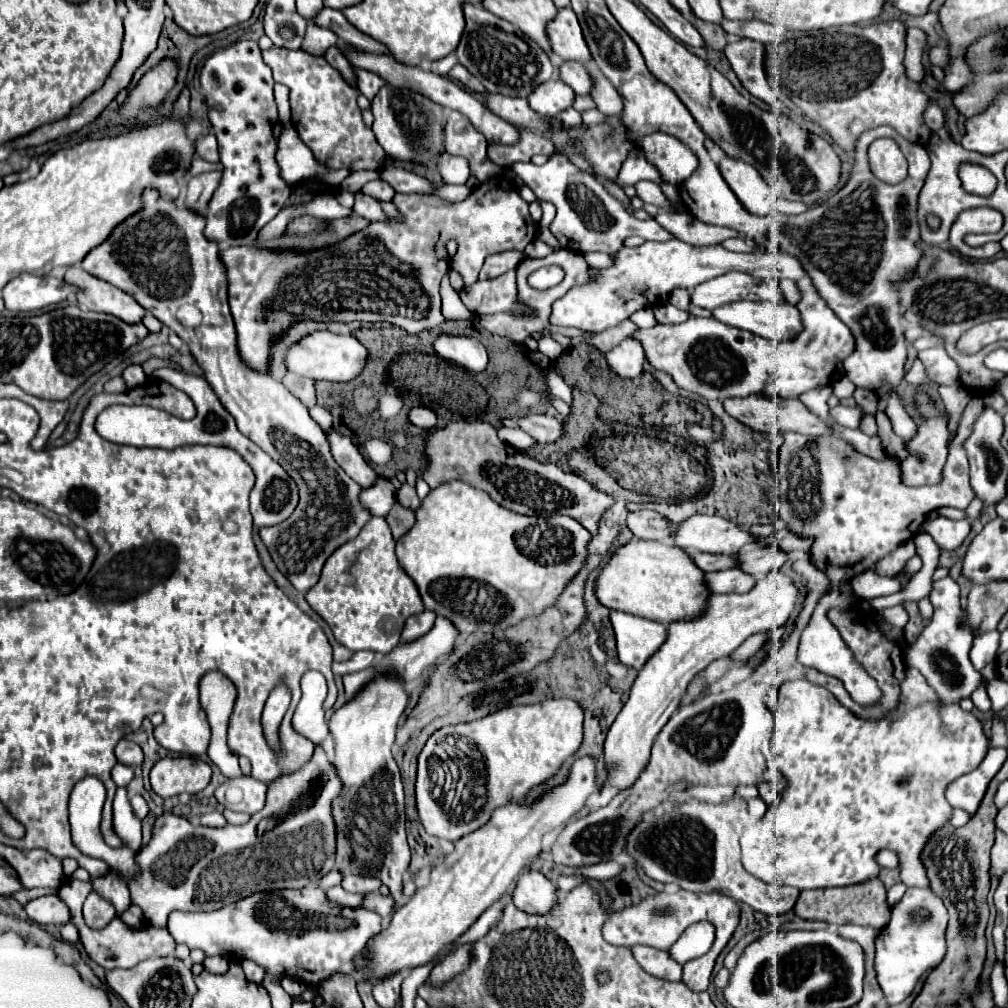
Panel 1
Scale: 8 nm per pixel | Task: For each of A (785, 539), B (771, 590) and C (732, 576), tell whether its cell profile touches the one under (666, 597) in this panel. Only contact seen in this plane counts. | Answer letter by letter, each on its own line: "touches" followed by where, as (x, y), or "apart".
A: apart
B: touches (692, 617)
C: touches (705, 584)

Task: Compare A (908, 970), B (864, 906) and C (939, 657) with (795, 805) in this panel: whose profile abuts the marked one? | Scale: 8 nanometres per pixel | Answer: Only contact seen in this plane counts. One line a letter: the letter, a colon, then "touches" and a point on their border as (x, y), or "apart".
A: touches (918, 886)
B: touches (839, 887)
C: touches (931, 686)

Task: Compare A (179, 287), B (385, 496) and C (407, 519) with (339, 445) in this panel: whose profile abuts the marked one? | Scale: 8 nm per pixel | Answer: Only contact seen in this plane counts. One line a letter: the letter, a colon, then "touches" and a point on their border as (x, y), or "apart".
A: touches (339, 465)
B: touches (370, 485)
C: apart

